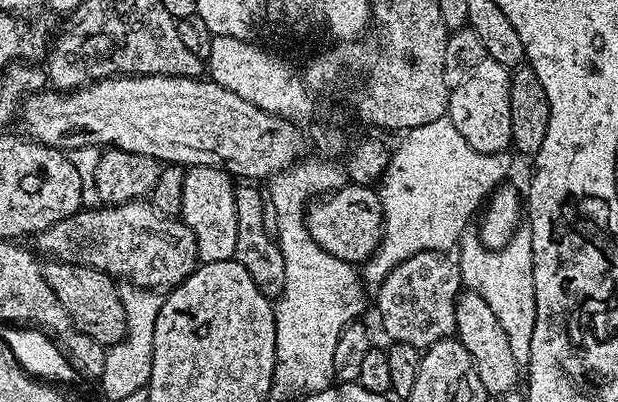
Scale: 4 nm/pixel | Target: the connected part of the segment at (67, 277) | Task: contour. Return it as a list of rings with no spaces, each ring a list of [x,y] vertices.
[[[54,261],[47,264],[46,274],[50,289],[58,297],[59,307],[66,309],[74,325],[82,325],[86,329],[86,337],[96,333],[96,327],[102,323],[102,333],[105,344],[113,344],[116,337],[125,334],[125,316],[120,292],[111,275],[105,270],[89,267],[85,263],[75,261]]]

